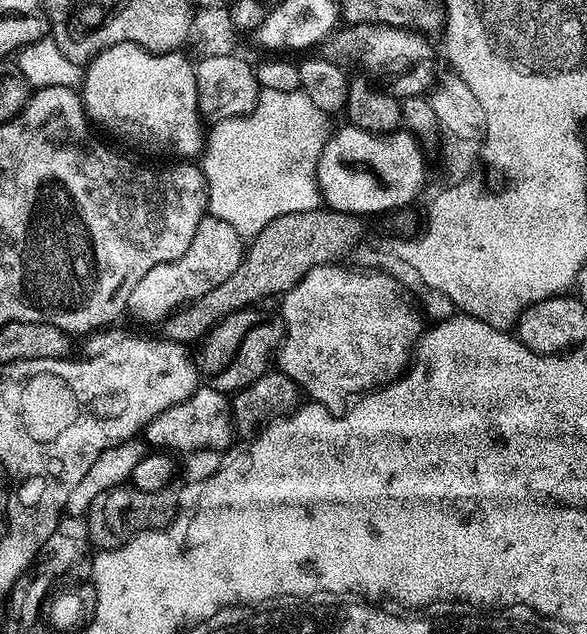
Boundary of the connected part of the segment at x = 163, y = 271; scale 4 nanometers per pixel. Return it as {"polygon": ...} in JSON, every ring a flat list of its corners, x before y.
{"polygon":[[211,214,205,215,194,234,194,242,190,242,190,250,186,250,182,258,154,266,154,270,150,270,150,274,146,274,142,282,134,286,134,290,130,290,127,315,144,324,159,325,173,312,214,290,214,286,222,286,222,282,226,282,226,278,238,270,245,251,245,241,240,232,230,226,230,222,222,222,222,218]]}

